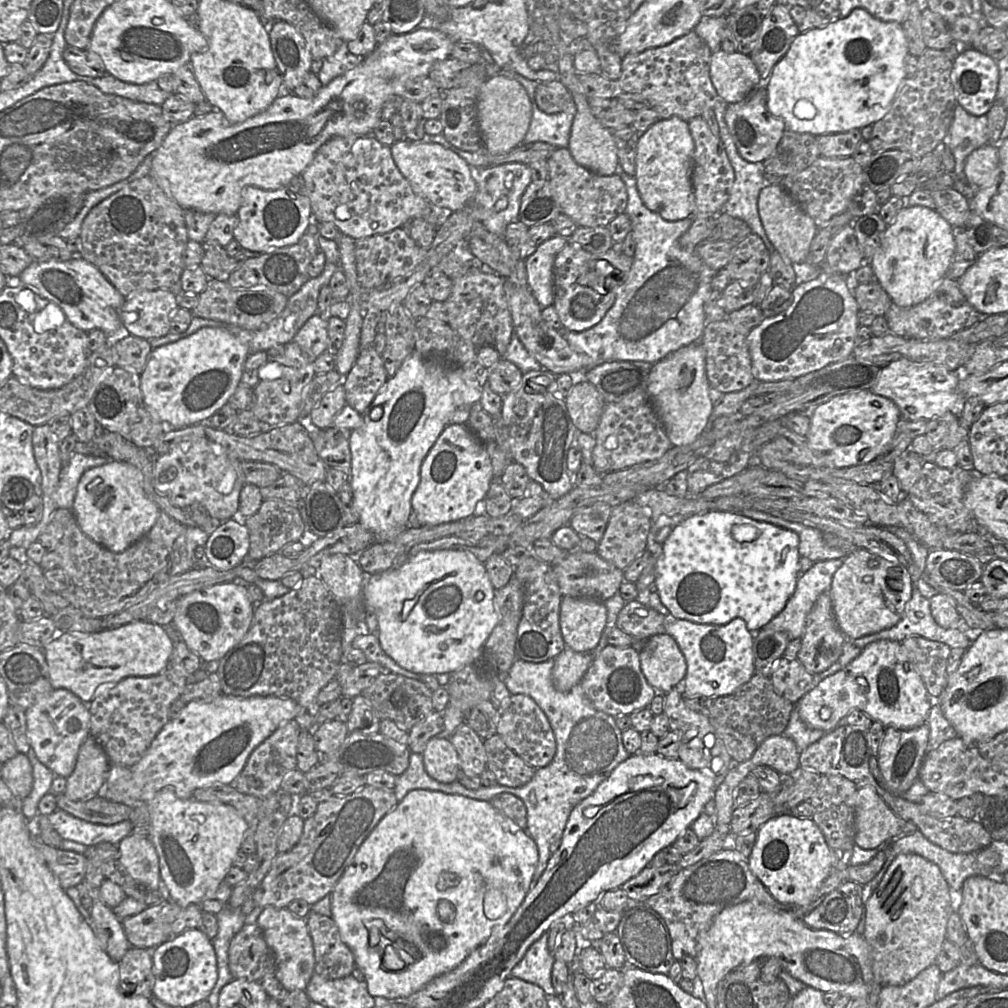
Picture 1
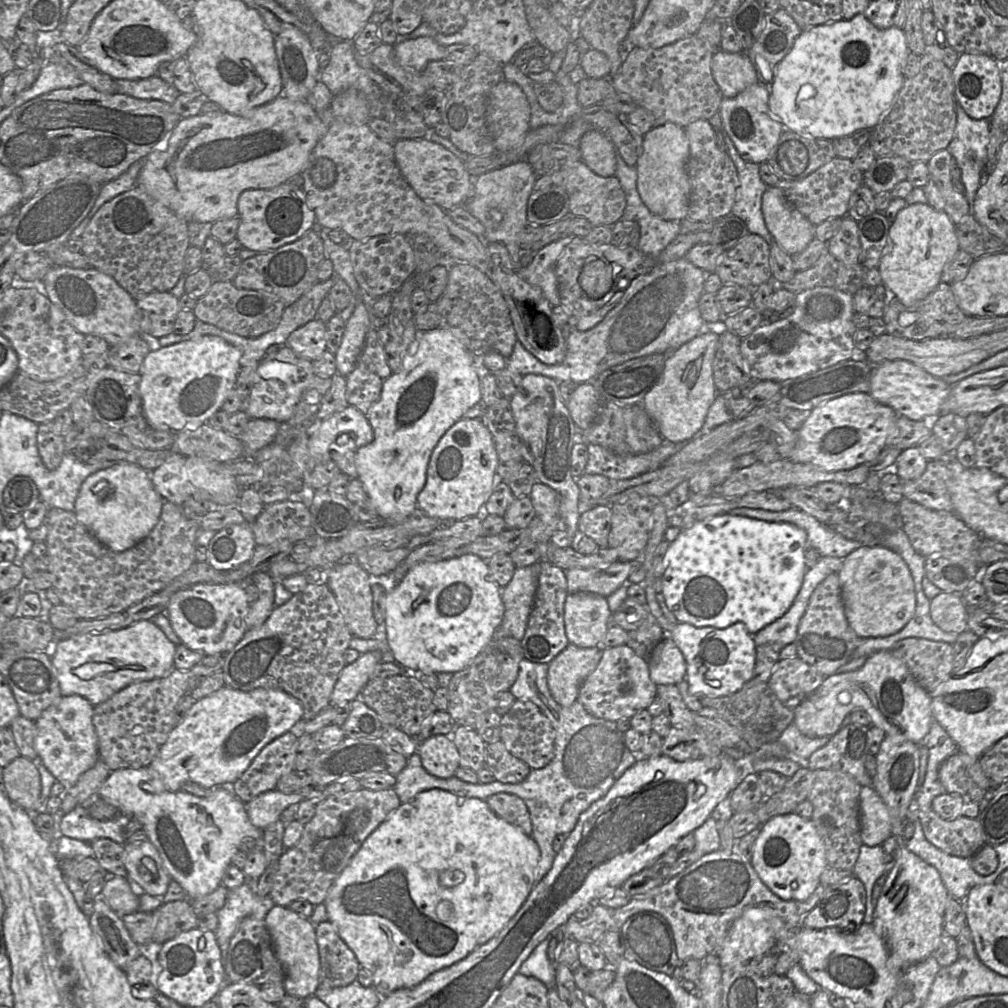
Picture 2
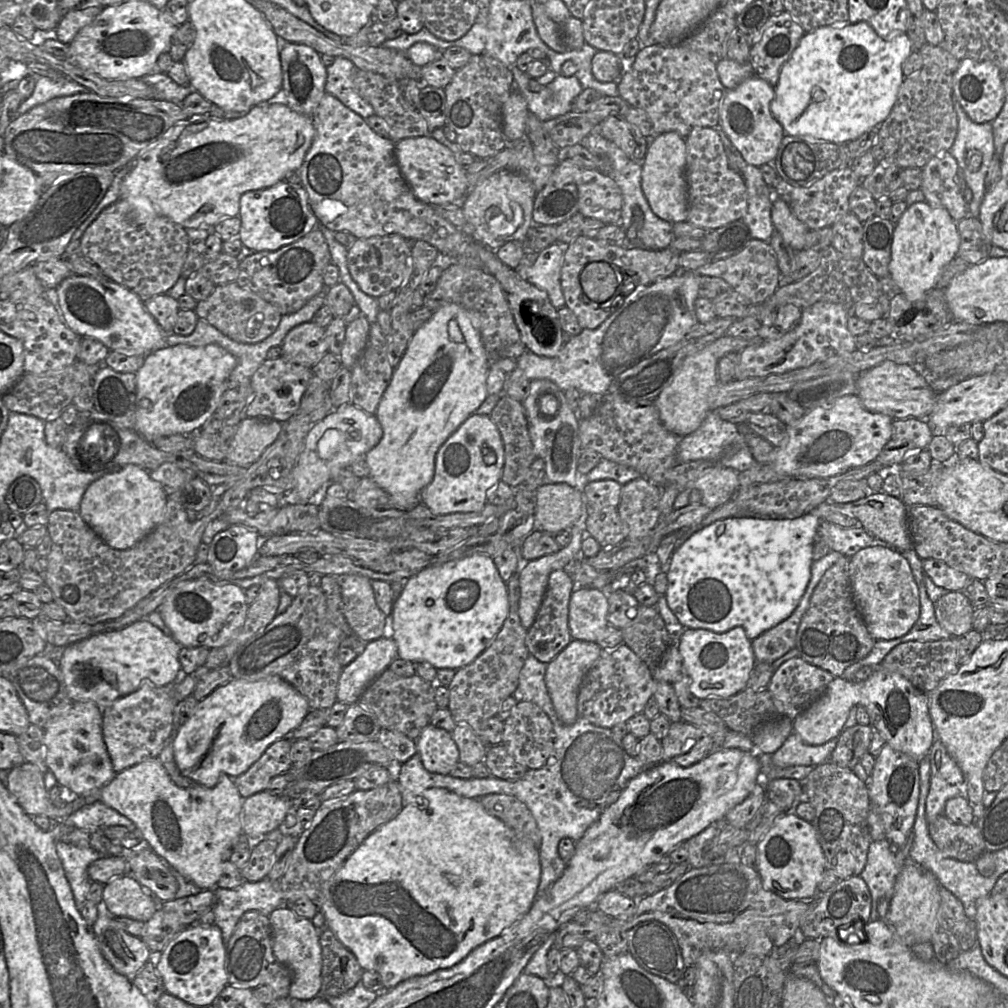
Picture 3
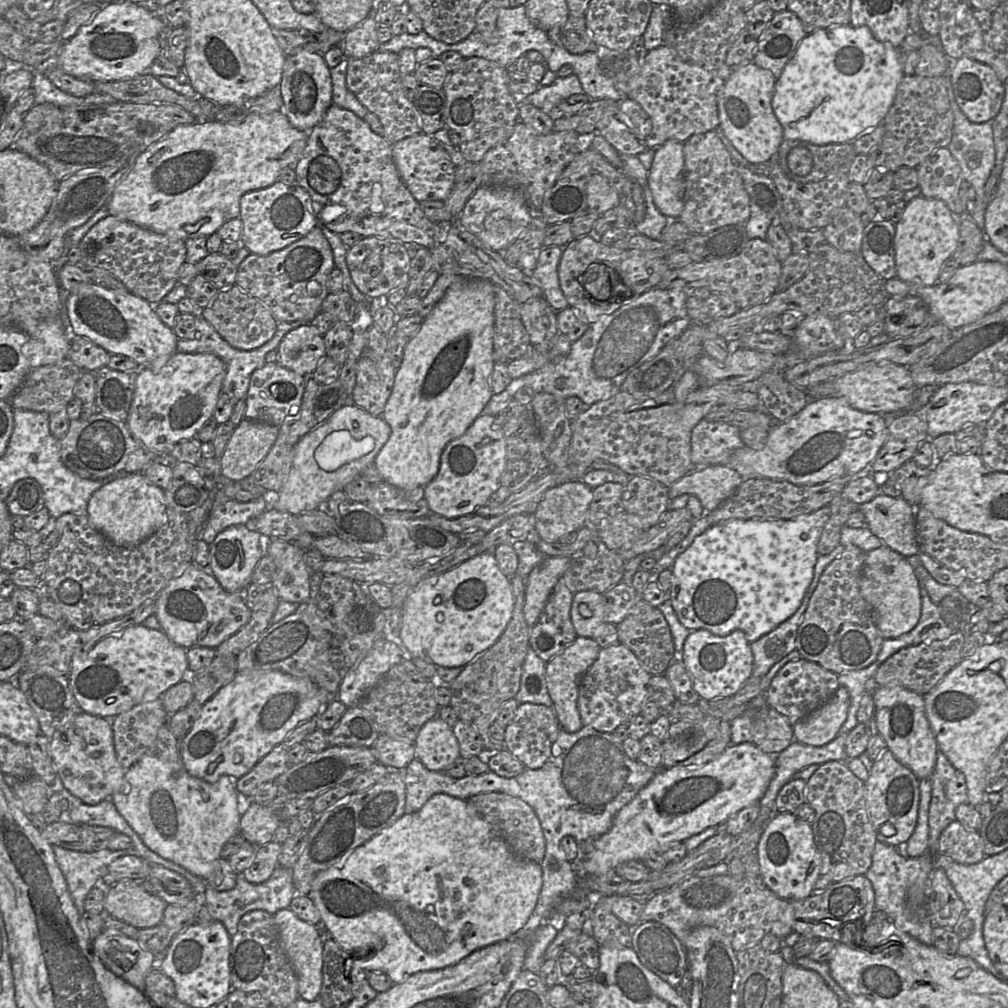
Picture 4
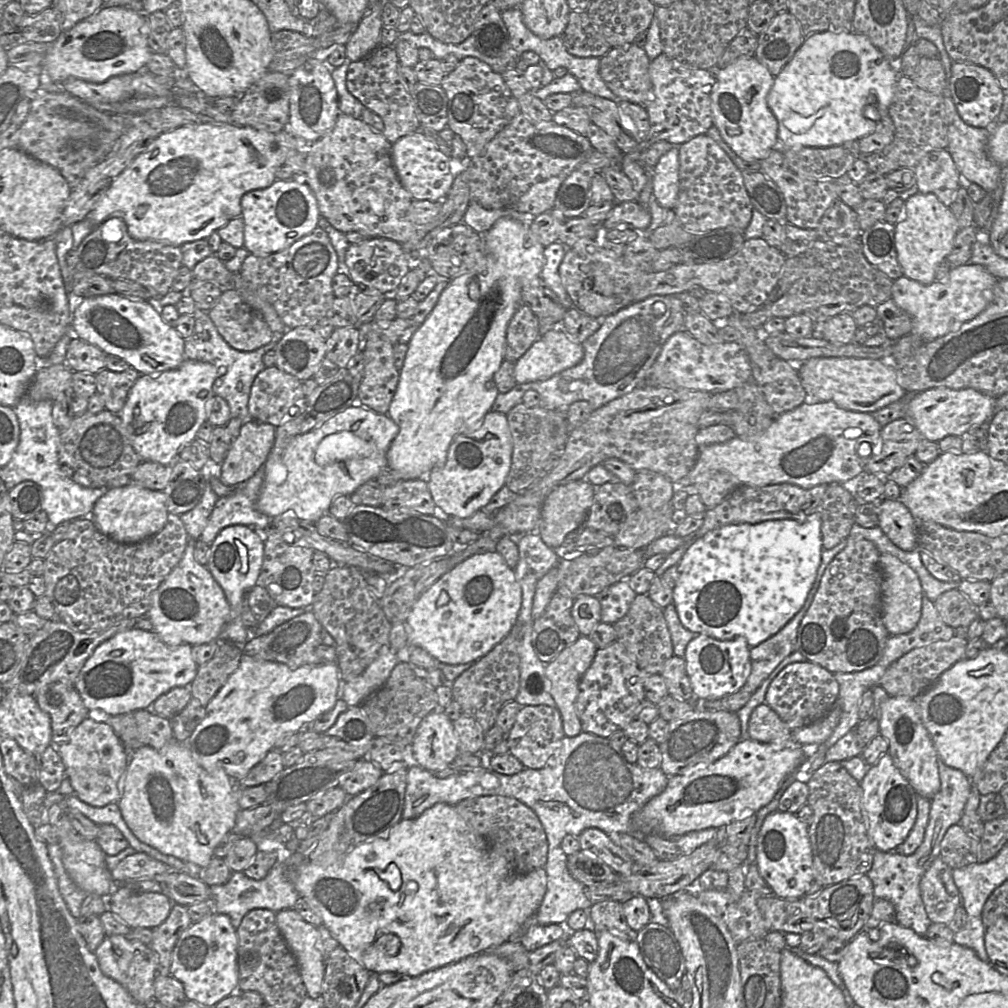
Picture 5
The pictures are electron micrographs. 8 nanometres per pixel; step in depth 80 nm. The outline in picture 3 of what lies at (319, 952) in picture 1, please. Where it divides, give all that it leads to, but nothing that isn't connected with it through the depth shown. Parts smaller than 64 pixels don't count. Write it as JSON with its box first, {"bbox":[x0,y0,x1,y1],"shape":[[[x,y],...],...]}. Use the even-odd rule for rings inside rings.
{"bbox":[318,928,364,999],"shape":[[[329,928],[319,932],[322,968],[318,996],[324,999],[344,994],[361,980],[364,970],[357,958],[336,938]]]}

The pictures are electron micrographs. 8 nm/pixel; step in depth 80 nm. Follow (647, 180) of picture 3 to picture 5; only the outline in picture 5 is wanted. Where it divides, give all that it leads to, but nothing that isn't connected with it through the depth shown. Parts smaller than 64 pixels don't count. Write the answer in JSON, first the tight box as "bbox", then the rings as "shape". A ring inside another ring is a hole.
{"bbox":[652,147,679,210],"shape":[[[679,147],[661,156],[652,170],[653,196],[663,208],[673,210],[679,193]]]}

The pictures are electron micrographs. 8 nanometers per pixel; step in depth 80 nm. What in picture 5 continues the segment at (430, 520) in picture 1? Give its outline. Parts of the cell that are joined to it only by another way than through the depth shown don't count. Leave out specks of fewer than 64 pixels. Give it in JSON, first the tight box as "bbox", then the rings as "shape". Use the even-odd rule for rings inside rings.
{"bbox":[425,411,513,518],"shape":[[[490,411],[484,416],[482,424],[474,432],[457,435],[448,448],[444,466],[433,469],[425,477],[438,510],[436,515],[433,516],[437,518],[443,518],[443,516],[468,518],[481,510],[505,485],[507,475],[511,468],[512,452],[513,440],[507,416],[504,413]]]}

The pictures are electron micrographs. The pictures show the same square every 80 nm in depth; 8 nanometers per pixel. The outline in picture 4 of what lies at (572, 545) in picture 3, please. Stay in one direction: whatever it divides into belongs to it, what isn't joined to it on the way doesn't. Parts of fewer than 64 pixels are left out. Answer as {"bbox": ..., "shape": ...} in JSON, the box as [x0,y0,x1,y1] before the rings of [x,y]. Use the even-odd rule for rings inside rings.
{"bbox":[524,557,572,627],"shape":[[[545,557],[526,581],[524,616],[533,627],[538,621],[556,583],[564,575],[572,557]]]}

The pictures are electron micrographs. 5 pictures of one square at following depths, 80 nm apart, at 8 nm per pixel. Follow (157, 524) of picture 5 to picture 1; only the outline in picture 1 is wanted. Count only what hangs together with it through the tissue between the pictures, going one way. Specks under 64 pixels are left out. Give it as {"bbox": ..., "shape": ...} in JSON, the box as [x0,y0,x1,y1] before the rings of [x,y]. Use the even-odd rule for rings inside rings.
{"bbox":[72,461,161,553],"shape":[[[109,461],[84,472],[72,512],[85,535],[109,551],[120,553],[151,530],[161,511],[145,493],[143,474],[138,468],[127,462]]]}

